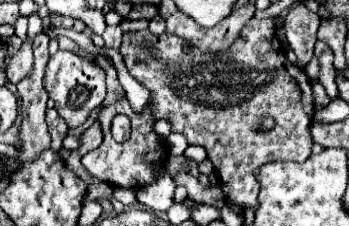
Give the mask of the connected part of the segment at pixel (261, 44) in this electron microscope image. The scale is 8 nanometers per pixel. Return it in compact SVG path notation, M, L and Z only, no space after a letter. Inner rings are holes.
M274 18L248 20L248 24L244 24L238 38L232 42L232 46L224 52L204 54L180 36L166 32L156 36L148 28L138 32L124 32L118 52L130 76L150 90L154 120L162 118L168 120L172 124L172 132L184 134L188 144L202 146L208 152L208 160L212 162L214 172L220 178L218 184L224 198L236 200L240 208L256 210L258 182L254 178L254 170L258 166L276 160L304 162L312 154L312 134L310 134L310 124L314 116L312 84L300 66L288 62L282 44L276 36ZM266 116L272 116L276 120L274 130L256 132L258 120Z

